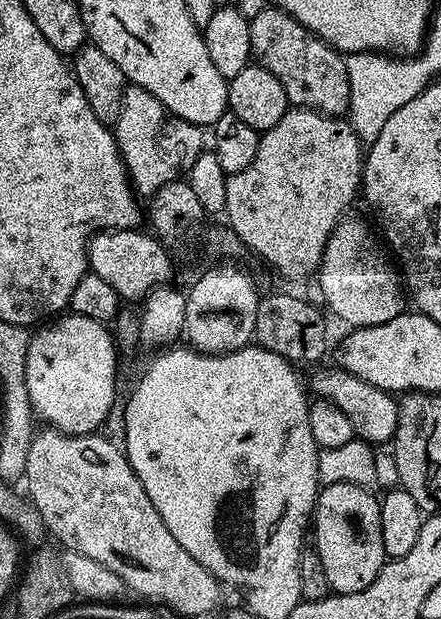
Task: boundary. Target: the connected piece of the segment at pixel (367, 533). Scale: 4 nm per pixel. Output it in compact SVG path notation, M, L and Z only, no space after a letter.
M332 483L331 485L325 486L325 488L319 492L317 502L314 506L312 514L312 537L314 533L314 538L312 538L312 544L314 548L318 550L320 563L324 563L324 575L328 575L328 583L335 594L362 593L364 591L364 587L368 587L374 582L376 575L388 560L386 552L384 551L384 539L382 538L382 531L380 529L380 511L382 510L382 507L379 498L377 496L373 497L370 492L371 490L369 488L360 485L353 485L352 483Z

